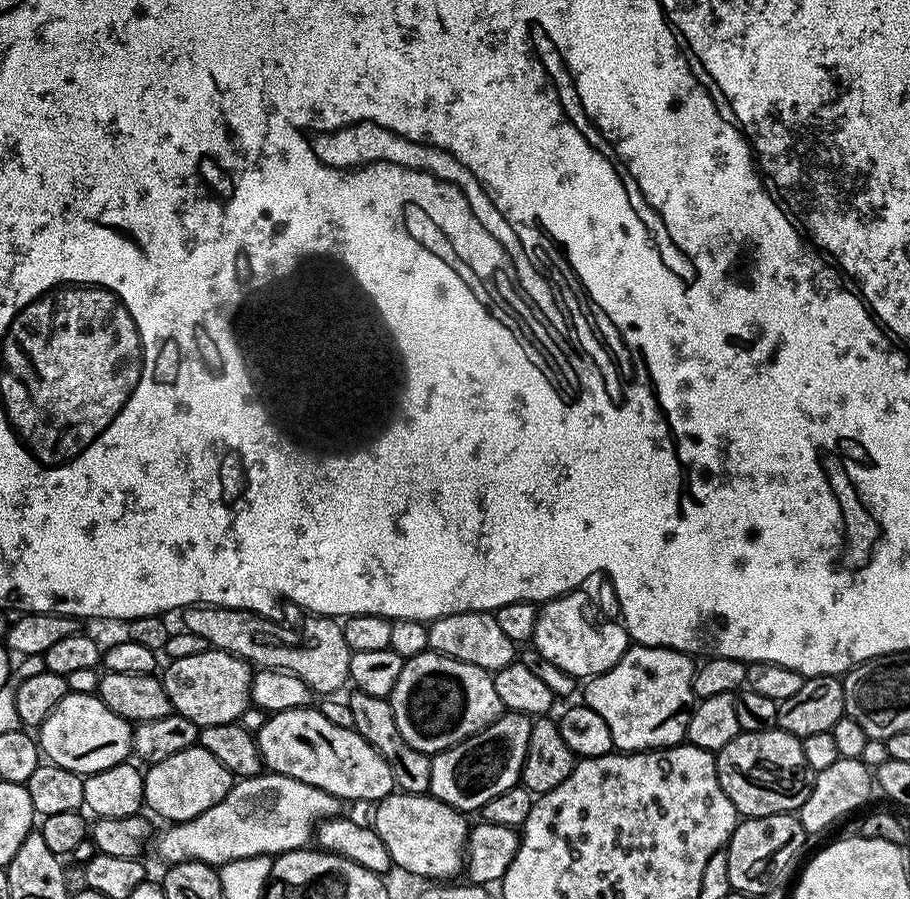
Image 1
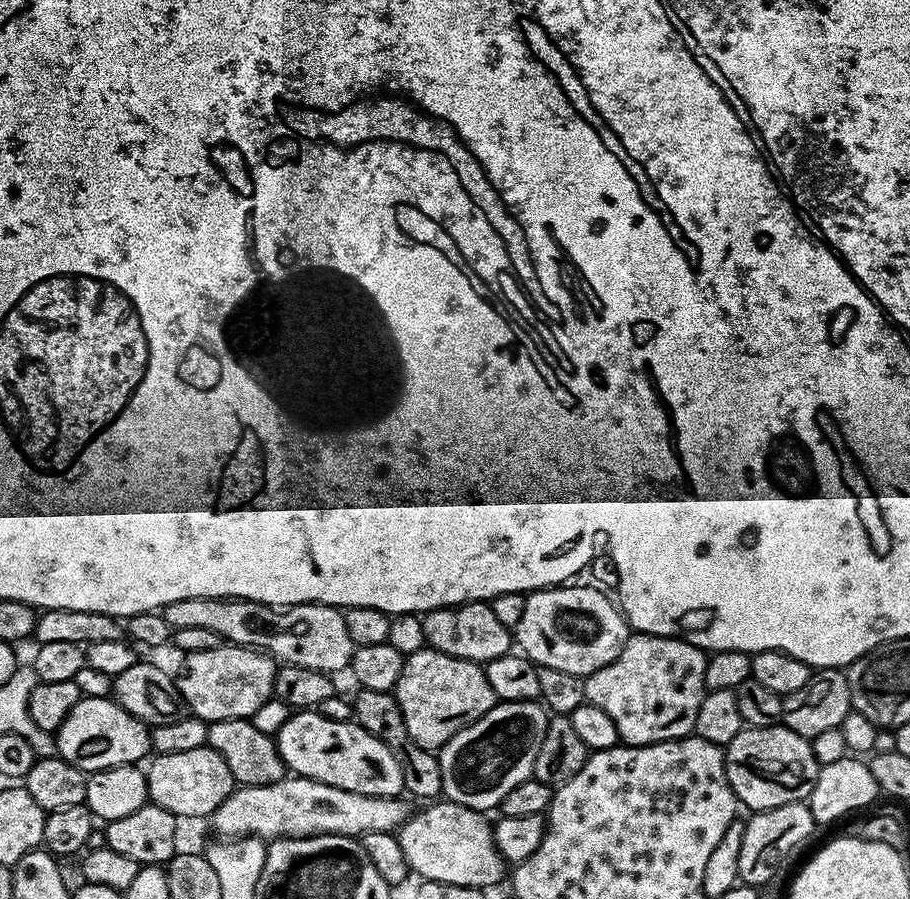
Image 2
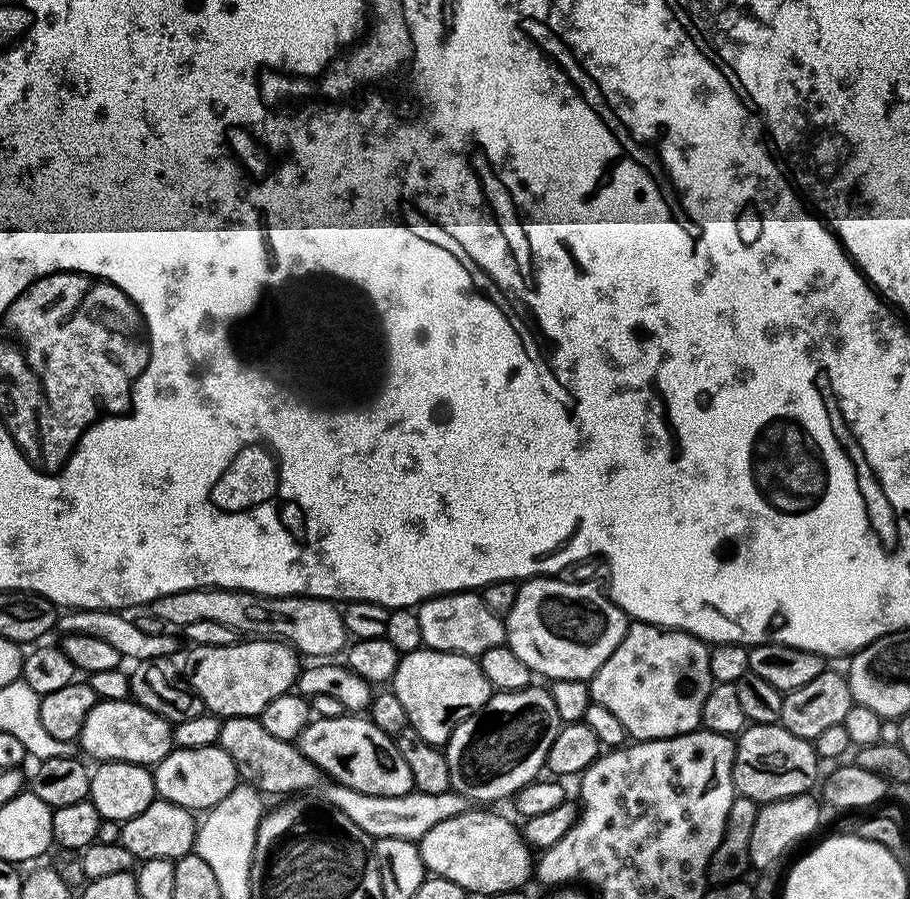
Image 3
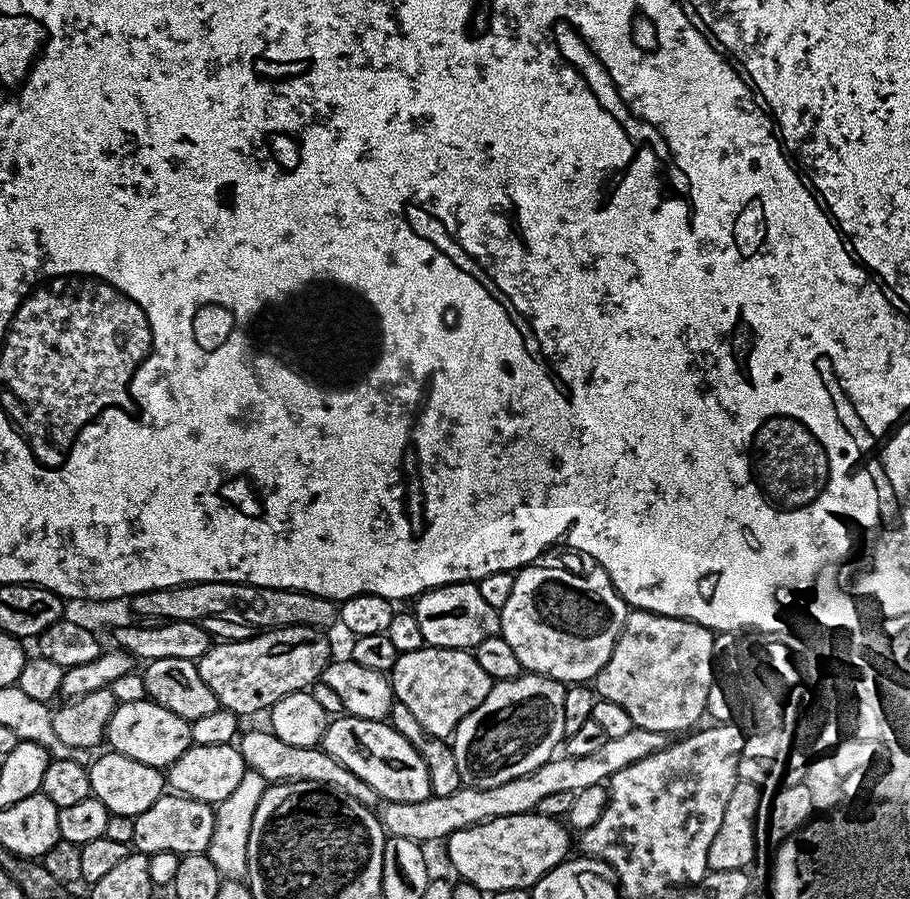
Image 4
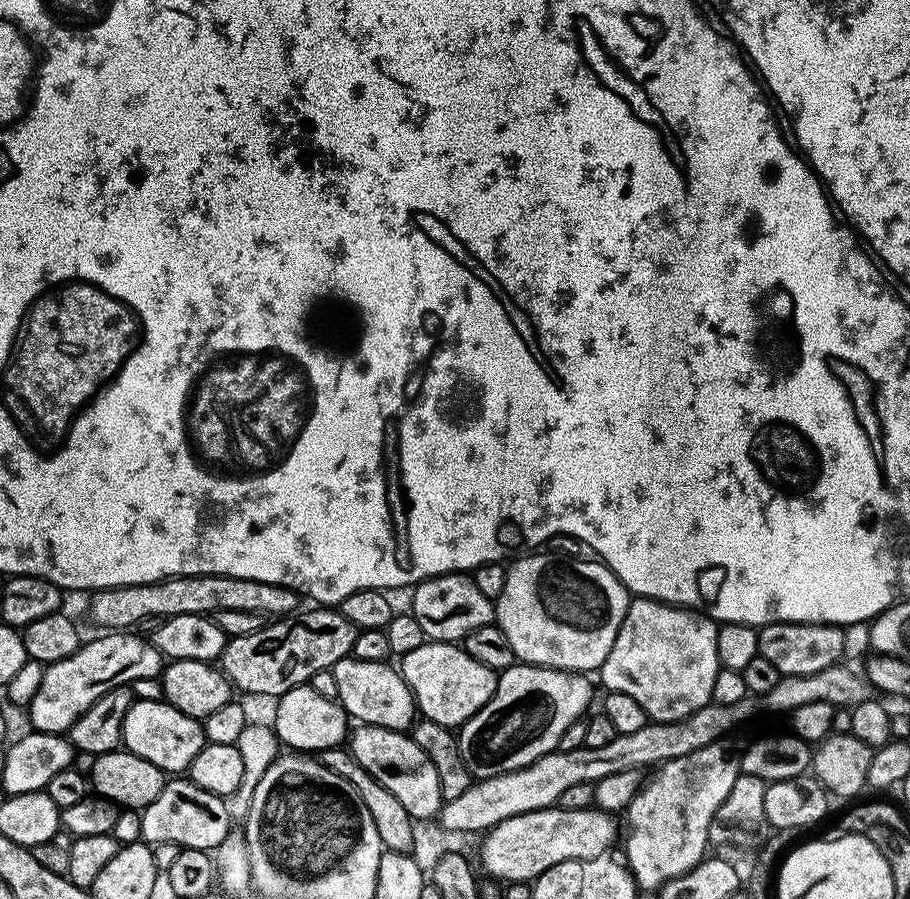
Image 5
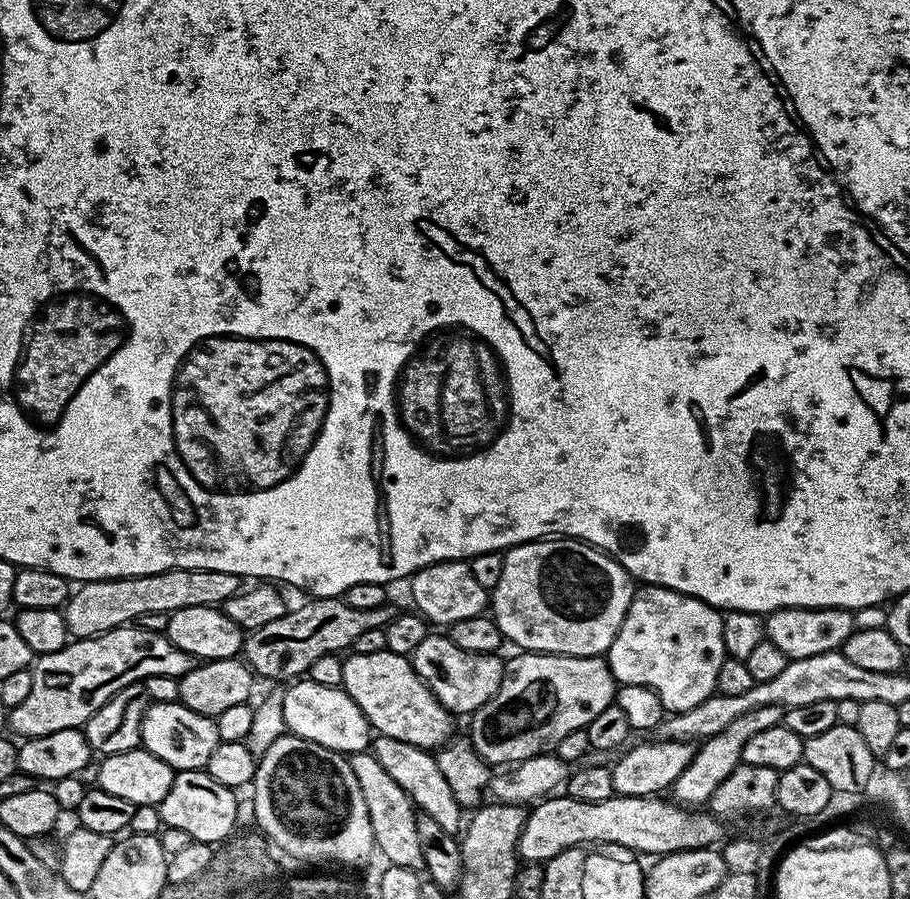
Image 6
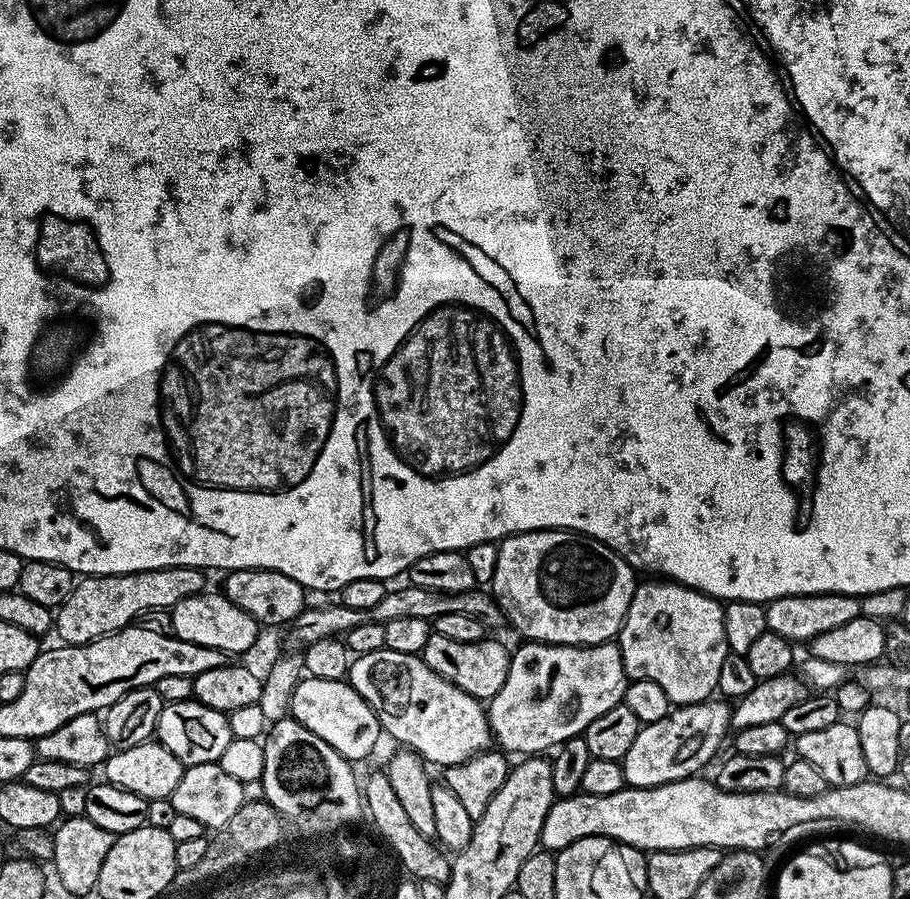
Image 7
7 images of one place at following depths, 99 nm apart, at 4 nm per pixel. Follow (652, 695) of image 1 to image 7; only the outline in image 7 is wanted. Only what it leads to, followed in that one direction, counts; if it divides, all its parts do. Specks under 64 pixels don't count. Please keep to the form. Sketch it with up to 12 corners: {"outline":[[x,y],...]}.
{"outline":[[637,583],[618,645],[673,706],[717,691],[724,604]]}

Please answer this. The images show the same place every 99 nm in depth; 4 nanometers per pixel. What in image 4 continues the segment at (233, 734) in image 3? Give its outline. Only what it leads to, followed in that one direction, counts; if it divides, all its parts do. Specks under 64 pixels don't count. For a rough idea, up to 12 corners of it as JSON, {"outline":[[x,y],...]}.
{"outline":[[256,728],[238,740],[264,781],[322,782],[376,806],[380,795],[323,747]]}

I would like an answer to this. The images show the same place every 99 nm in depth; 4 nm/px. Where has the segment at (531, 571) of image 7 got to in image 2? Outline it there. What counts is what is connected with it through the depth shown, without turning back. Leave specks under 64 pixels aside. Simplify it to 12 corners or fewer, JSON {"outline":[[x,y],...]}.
{"outline":[[527,593],[514,640],[533,664],[585,677],[630,629],[606,593]]}

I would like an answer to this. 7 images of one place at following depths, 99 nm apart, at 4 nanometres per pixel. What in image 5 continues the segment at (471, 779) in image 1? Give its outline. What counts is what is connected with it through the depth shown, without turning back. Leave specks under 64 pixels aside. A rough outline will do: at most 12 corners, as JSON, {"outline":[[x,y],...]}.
{"outline":[[503,669],[458,729],[477,780],[555,751],[582,704],[569,672]]}

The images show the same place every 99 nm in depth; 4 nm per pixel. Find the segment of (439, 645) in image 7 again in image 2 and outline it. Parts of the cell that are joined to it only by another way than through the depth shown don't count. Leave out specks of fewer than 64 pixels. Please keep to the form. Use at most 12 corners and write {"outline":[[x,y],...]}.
{"outline":[[405,656],[394,695],[439,750],[498,701],[481,665]]}

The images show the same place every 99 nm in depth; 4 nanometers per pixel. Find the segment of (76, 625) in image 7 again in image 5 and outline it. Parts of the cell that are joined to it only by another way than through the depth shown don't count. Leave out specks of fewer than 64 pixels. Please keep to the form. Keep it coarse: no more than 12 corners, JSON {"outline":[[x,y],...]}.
{"outline":[[173,576],[91,597],[100,630],[226,610],[283,618],[297,593],[233,576]]}

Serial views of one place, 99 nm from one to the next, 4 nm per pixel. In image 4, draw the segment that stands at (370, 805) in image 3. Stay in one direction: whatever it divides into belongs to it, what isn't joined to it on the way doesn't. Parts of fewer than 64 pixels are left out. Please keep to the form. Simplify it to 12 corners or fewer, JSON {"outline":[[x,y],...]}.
{"outline":[[633,727],[490,789],[384,802],[388,836],[447,841],[562,790],[604,784],[670,743]]}

